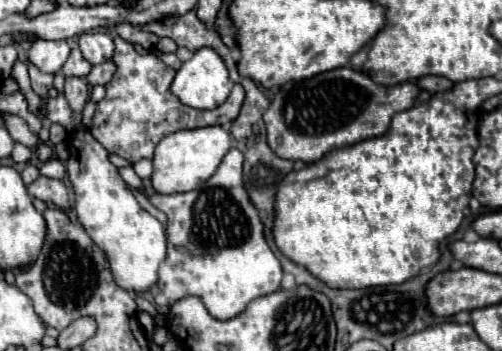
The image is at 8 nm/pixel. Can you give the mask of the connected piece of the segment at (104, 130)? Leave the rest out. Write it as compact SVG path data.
M115 36L115 54L113 62L117 64L117 72L111 82L105 84L107 94L101 102L97 102L97 110L93 114L93 128L91 134L111 152L129 162L137 162L141 158L153 158L155 146L171 132L185 130L185 128L203 128L203 126L229 126L241 106L245 92L239 84L233 86L229 98L213 108L213 110L195 110L185 106L173 92L171 82L175 78L175 70L163 64L157 56L141 56L135 48Z

